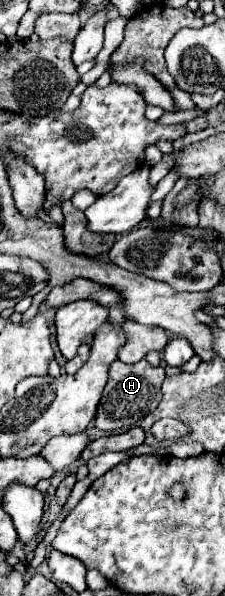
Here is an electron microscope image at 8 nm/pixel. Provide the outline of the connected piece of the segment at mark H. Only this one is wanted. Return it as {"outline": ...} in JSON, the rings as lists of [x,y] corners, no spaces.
{"outline":[[[145,359],[139,363],[133,363],[133,365],[127,365],[123,361],[113,361],[109,367],[109,381],[103,389],[103,397],[97,407],[95,427],[103,429],[103,431],[137,427],[143,421],[143,417],[149,415],[161,401],[163,379],[165,379],[165,369],[153,367]]]}

